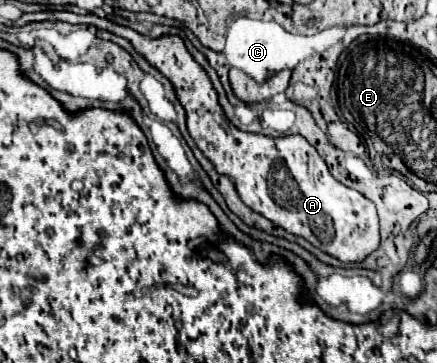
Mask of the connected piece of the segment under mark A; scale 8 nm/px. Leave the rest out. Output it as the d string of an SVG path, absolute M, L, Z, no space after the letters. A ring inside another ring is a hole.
M82 18L82 24L96 26L98 30L106 30L130 40L134 50L170 80L178 102L186 110L186 126L192 140L214 164L216 172L228 176L234 182L240 200L248 208L262 214L282 230L306 238L312 246L344 264L362 262L380 246L374 204L358 190L340 184L328 172L316 148L310 146L302 136L268 138L260 134L246 134L234 128L226 120L206 72L194 62L178 36L162 36L156 40L134 32L132 28L118 26L106 18L98 18L96 22Z

